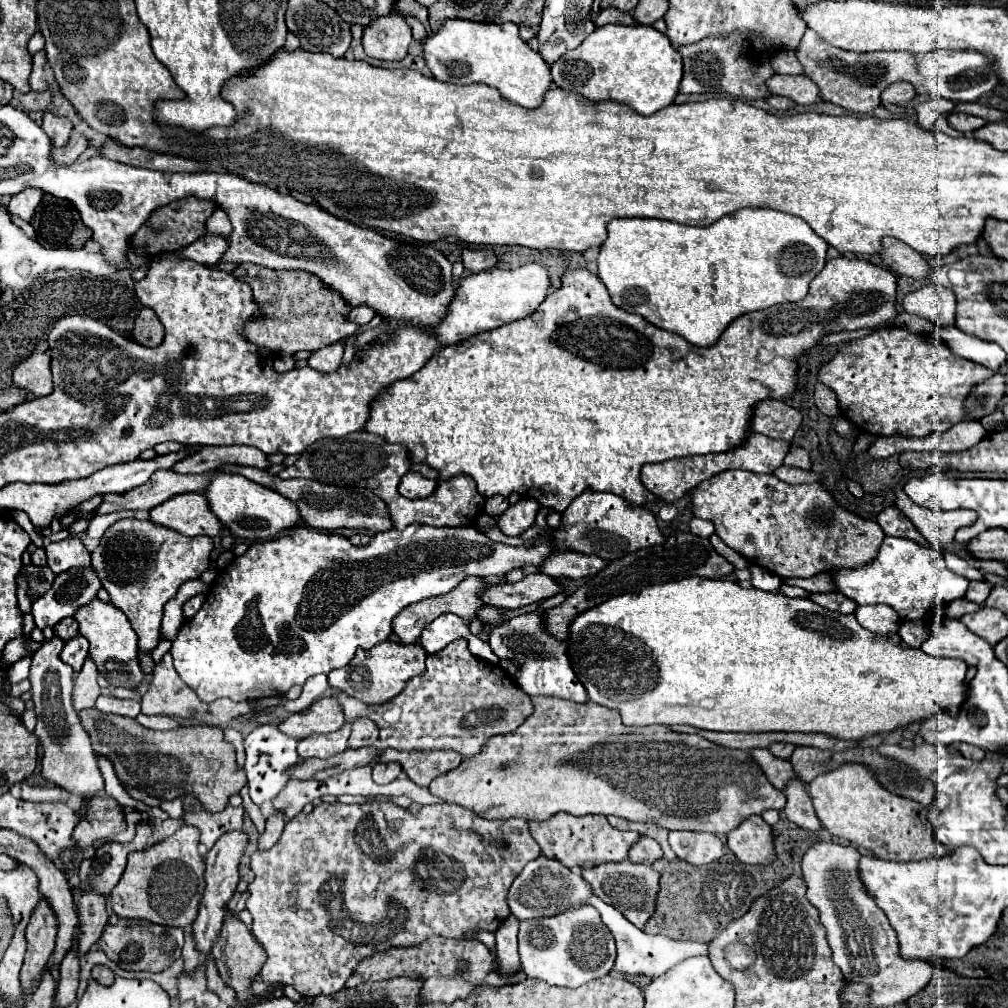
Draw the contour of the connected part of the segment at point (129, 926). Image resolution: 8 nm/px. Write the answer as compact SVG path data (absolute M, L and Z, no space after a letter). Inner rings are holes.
M116 914L110 916L110 922L104 928L102 938L98 940L98 948L120 968L124 970L148 970L148 972L162 972L172 966L174 960L180 958L184 936L182 928L164 928L154 926L142 920L126 920L118 918Z

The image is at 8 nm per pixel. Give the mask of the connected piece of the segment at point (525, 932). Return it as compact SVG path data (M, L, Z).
M590 904L570 908L556 916L520 922L518 950L528 978L538 978L552 986L566 988L578 988L590 980L606 976L616 958L614 936L600 920L598 910Z

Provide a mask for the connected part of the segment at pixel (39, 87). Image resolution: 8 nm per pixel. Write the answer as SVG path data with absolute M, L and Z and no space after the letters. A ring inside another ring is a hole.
M44 50L34 54L34 62L32 62L32 74L28 78L32 92L44 92L48 88L48 82L44 78L44 64L46 64L46 54Z

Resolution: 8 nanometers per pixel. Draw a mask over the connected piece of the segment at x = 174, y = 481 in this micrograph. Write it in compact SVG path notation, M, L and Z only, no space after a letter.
M156 470L150 480L124 494L106 494L96 514L110 514L118 510L152 510L172 496L202 492L208 488L212 472L204 474L176 474L174 470Z

